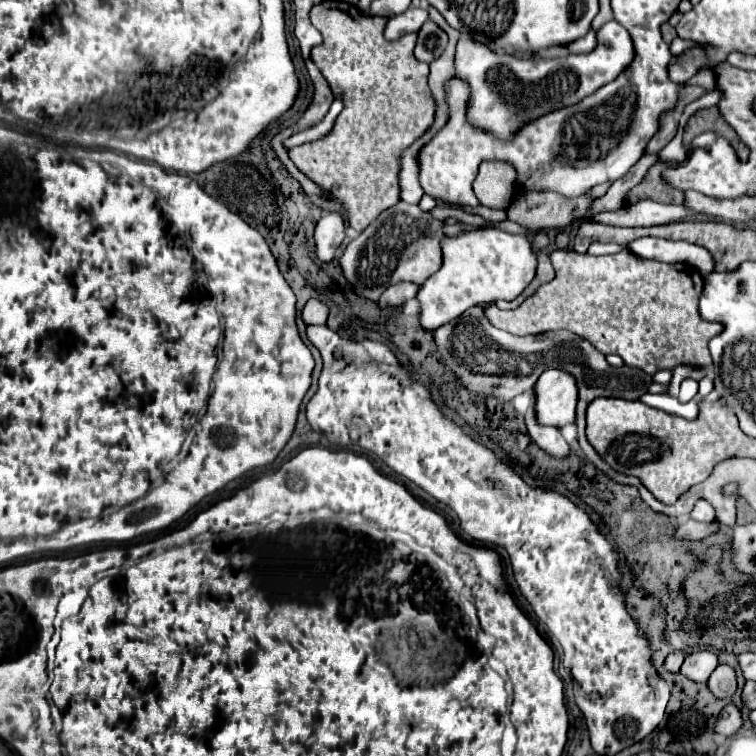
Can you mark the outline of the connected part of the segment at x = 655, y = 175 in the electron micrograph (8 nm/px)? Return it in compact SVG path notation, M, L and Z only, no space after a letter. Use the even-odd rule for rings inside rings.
M656 163L648 171L648 175L642 179L642 183L638 183L626 195L626 203L638 203L642 199L652 199L652 201L658 201L658 203L676 203L676 205L684 203L684 191L678 191L678 189L670 187L662 179L662 171L664 171L664 165L662 163Z

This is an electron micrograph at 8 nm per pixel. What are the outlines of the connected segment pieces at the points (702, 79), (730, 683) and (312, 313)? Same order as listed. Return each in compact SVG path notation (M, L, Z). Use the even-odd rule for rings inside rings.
M702 69L698 75L694 75L686 85L700 85L706 87L708 91L716 87L716 79L714 79L714 71L712 69Z
M718 665L716 671L708 679L708 687L718 697L734 695L736 691L736 673L730 665Z
M308 299L308 303L302 309L302 317L306 325L314 325L314 323L326 323L328 319L328 305L320 299Z

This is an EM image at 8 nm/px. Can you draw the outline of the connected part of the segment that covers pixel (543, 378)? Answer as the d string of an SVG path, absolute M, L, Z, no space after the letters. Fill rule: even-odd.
M546 369L534 385L536 417L540 425L564 427L576 417L578 387L562 369Z

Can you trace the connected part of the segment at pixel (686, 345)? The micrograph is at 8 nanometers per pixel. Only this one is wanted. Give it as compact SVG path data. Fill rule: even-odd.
M556 249L550 257L556 277L538 287L538 291L514 311L502 311L490 305L486 317L492 325L514 335L568 329L588 339L600 353L616 353L624 359L625 365L637 367L651 376L676 365L707 367L713 364L708 341L720 333L722 327L700 317L698 299L704 279L692 267L682 263L640 261L630 253L588 255L572 249Z

